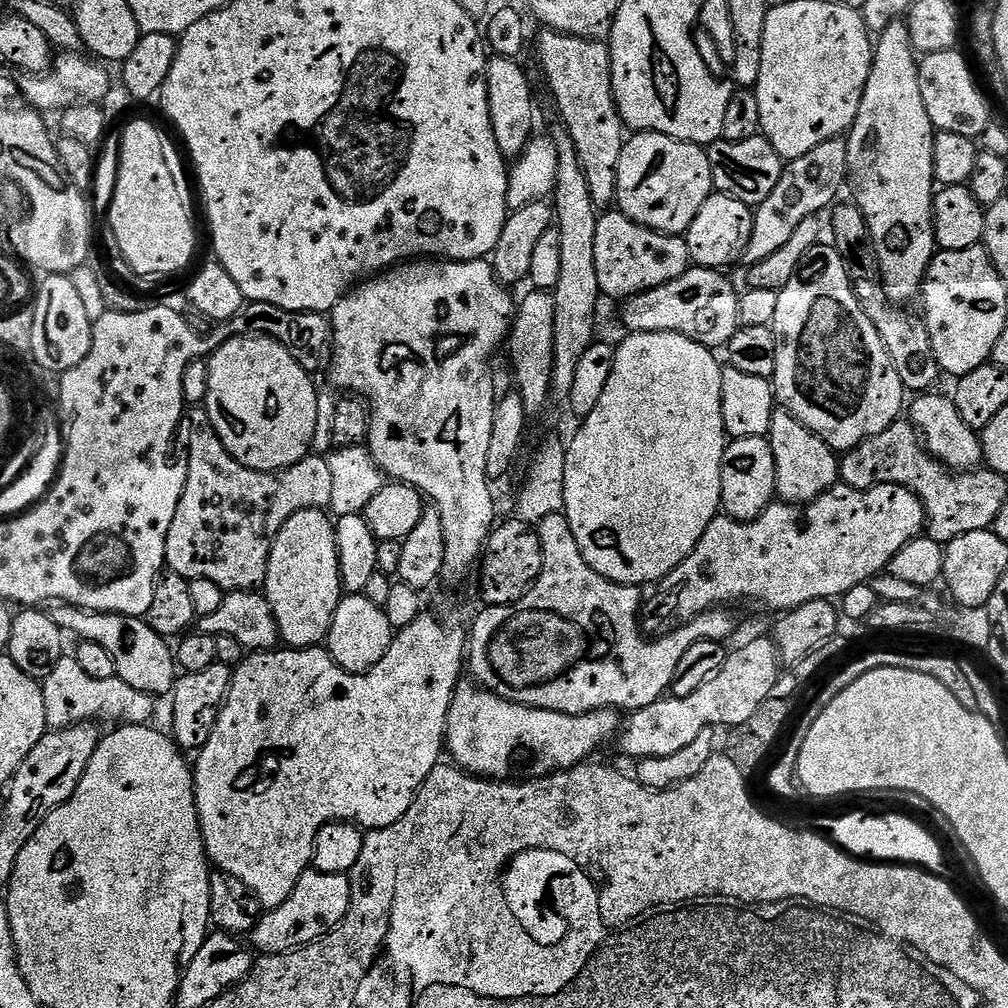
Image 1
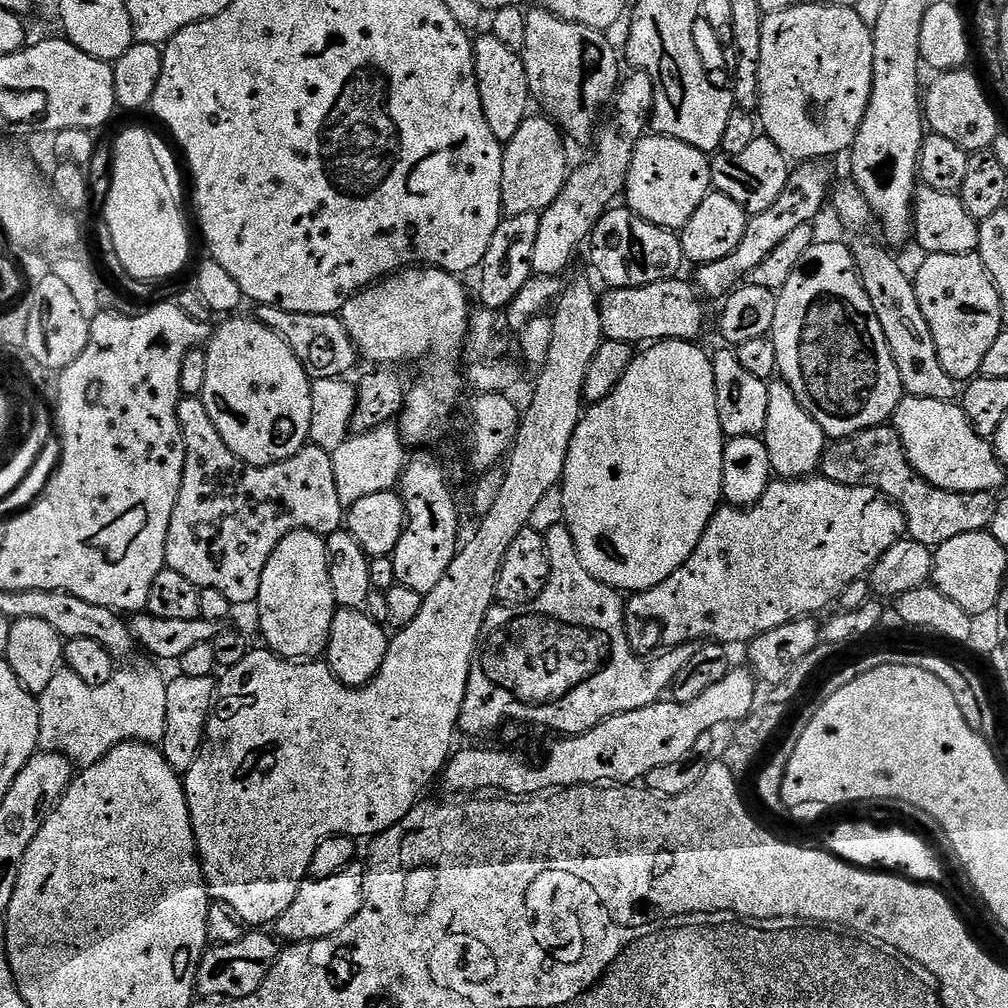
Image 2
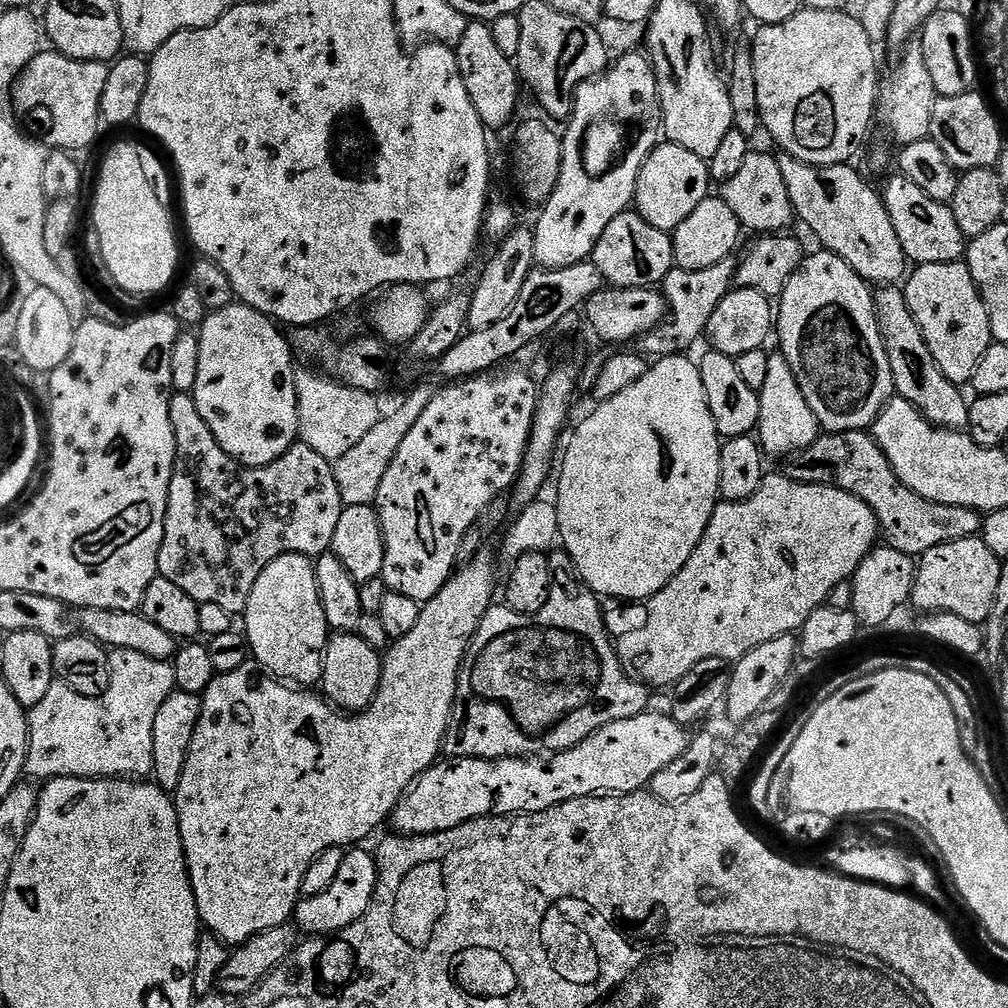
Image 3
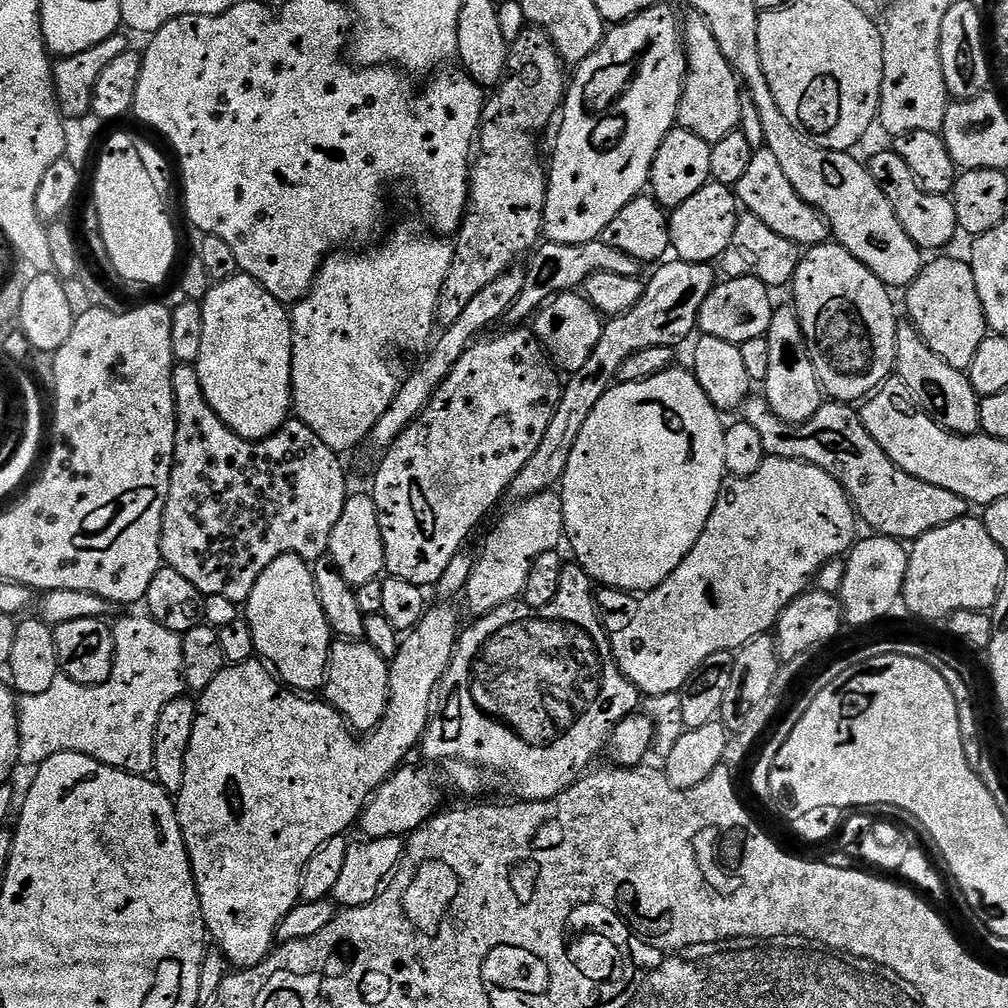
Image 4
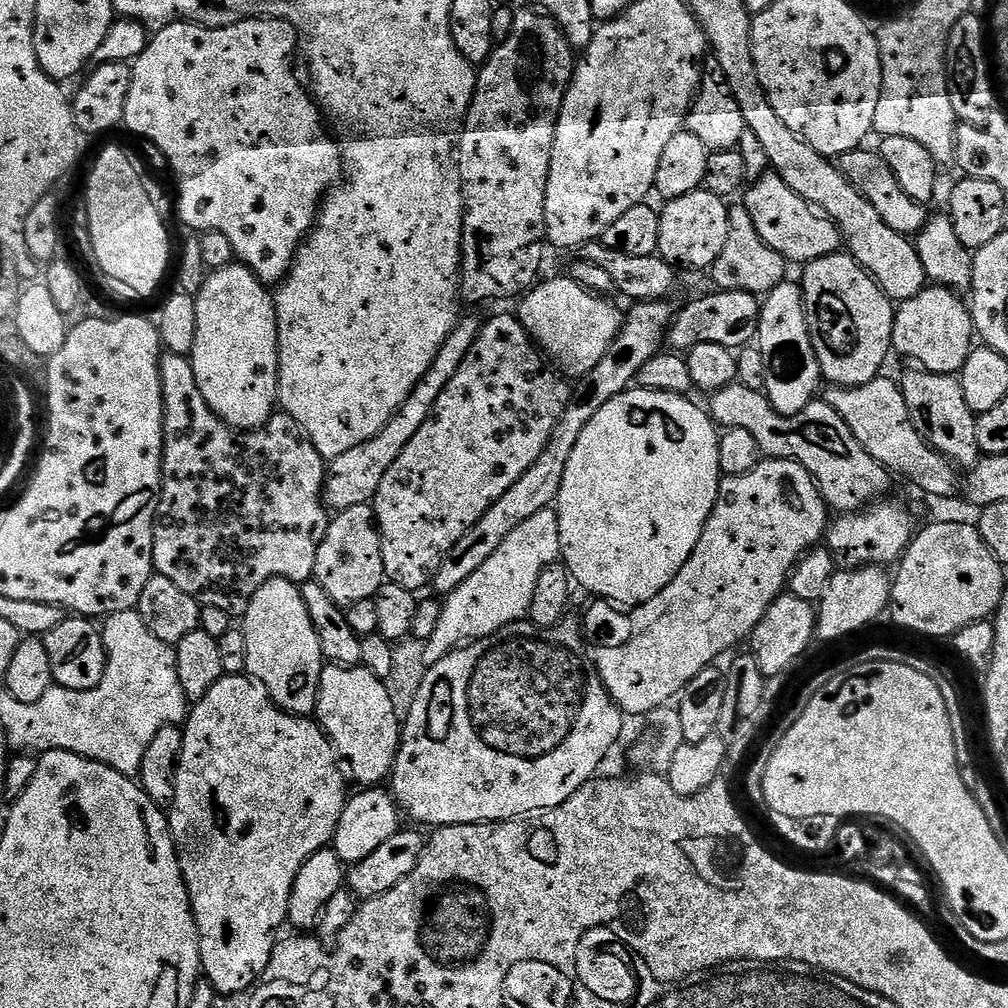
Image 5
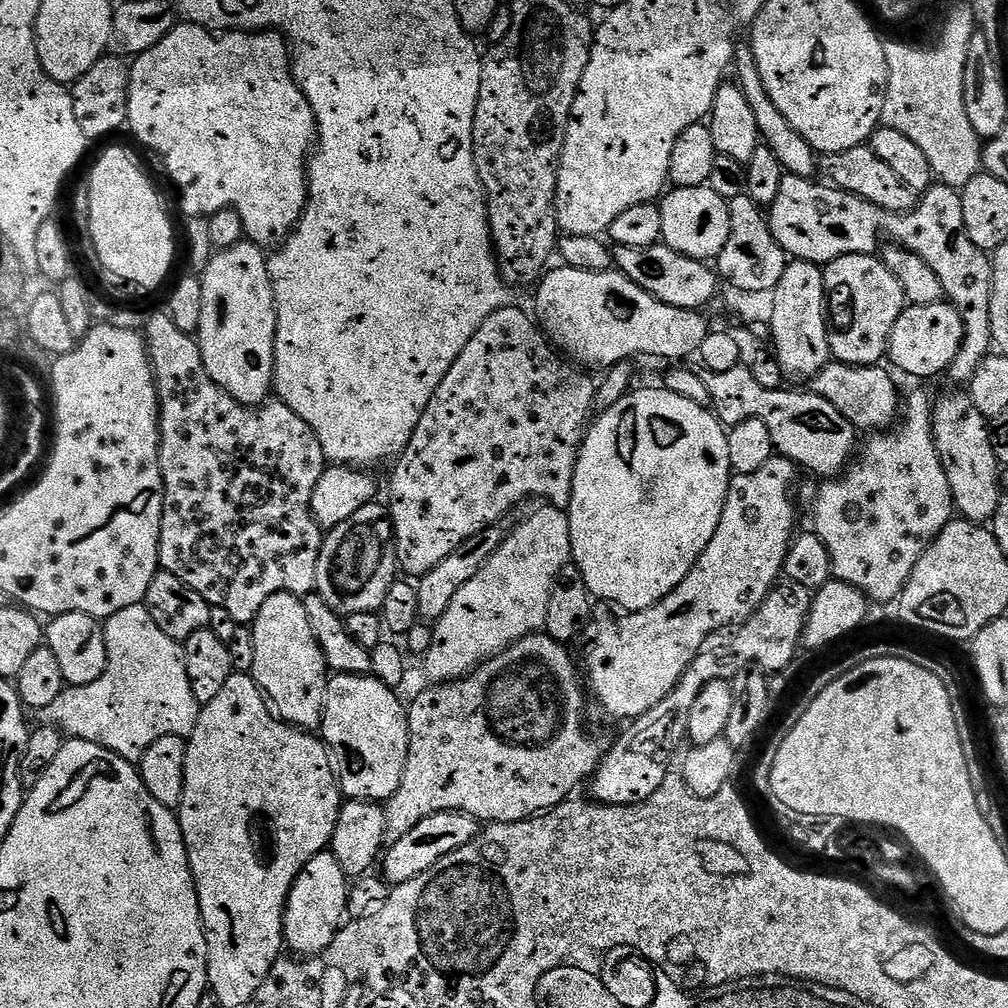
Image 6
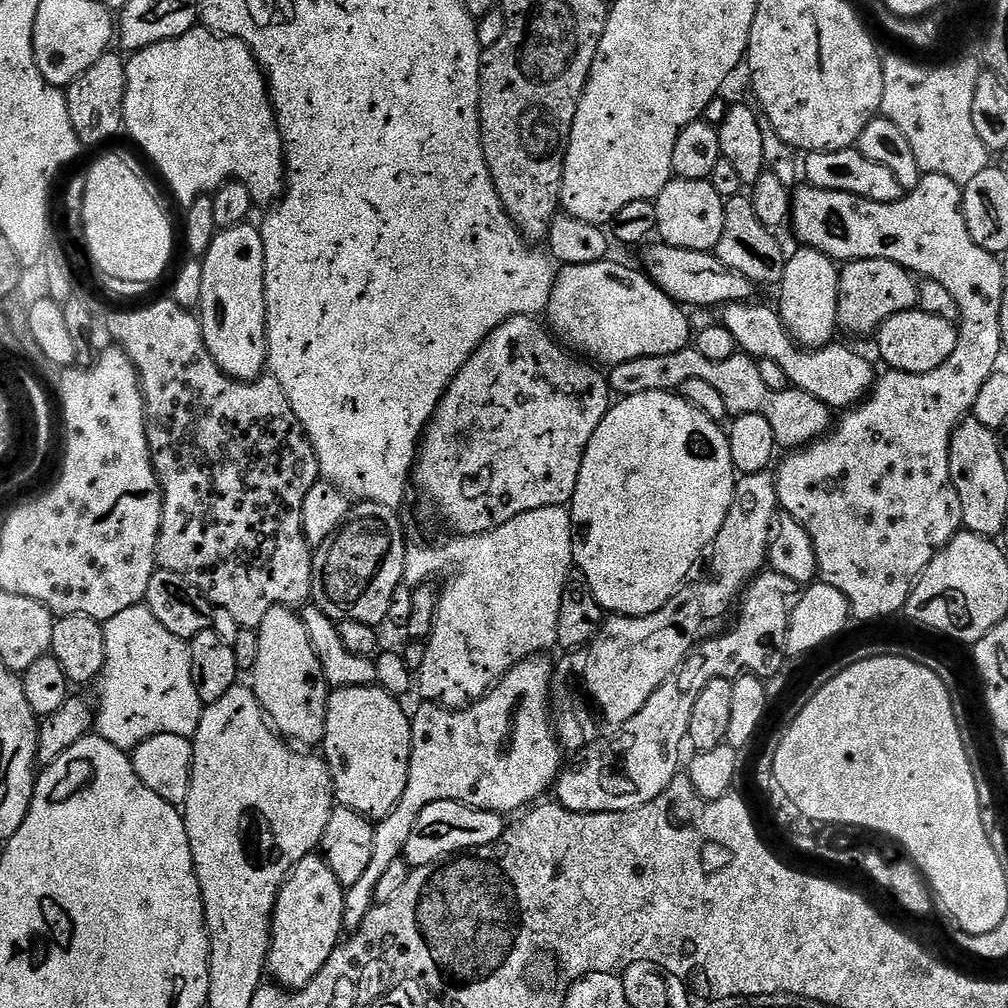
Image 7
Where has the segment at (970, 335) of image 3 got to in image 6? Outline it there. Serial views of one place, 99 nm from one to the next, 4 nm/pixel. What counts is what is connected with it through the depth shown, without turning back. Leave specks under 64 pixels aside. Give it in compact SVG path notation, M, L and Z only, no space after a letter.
M950 302L913 304L894 322L886 356L893 369L901 368L908 376L936 376L947 373L963 341L964 323Z

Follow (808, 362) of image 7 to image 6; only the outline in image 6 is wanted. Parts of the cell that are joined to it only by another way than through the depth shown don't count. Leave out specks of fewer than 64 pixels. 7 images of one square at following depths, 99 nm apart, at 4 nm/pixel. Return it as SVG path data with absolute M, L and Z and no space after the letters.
M829 362L819 374L811 377L810 388L816 395L826 398L826 402L830 402L830 406L834 406L834 410L841 412L858 430L886 430L897 423L902 396L896 393L893 373L885 368L874 364L857 366Z

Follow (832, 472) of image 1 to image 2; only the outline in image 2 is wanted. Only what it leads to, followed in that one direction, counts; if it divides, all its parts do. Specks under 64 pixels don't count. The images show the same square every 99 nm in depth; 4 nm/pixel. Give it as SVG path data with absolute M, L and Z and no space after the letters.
M776 378L768 384L766 426L762 433L766 450L770 454L773 473L782 480L803 480L815 473L824 457L826 437L822 426L798 402L787 381Z

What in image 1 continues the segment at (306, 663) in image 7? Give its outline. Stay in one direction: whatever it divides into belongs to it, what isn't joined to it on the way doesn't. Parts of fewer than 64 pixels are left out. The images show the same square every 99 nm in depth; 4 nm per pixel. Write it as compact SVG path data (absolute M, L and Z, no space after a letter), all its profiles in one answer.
M302 510L282 526L268 555L268 573L262 592L274 610L280 639L289 649L314 648L327 641L342 599L336 526L327 511Z

